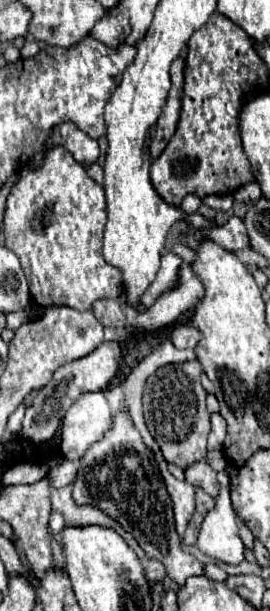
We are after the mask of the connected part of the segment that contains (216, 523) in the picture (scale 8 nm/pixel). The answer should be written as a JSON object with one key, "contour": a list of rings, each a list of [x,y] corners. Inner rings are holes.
{"contour":[[[218,473],[218,483],[220,493],[216,497],[216,505],[204,517],[196,545],[202,553],[206,553],[216,561],[240,565],[244,561],[244,543],[238,535],[236,515],[230,503],[228,477],[224,473]]]}

